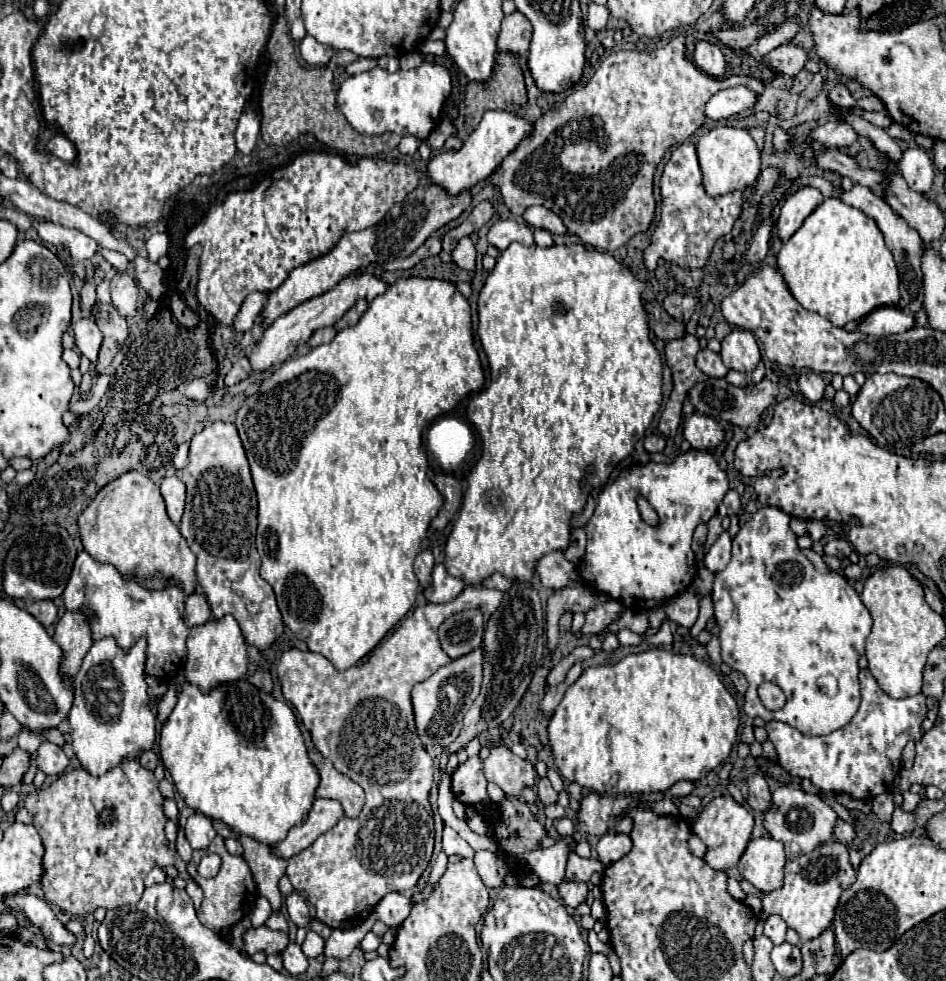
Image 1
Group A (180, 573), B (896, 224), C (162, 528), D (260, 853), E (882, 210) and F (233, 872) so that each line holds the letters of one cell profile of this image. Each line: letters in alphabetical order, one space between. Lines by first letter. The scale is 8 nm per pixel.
A C
B E
D
F

